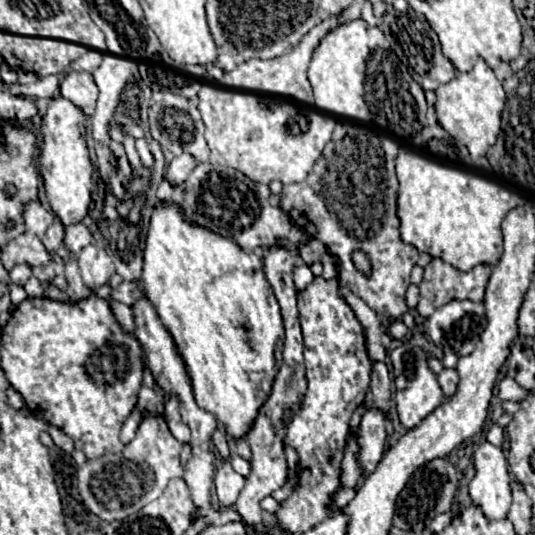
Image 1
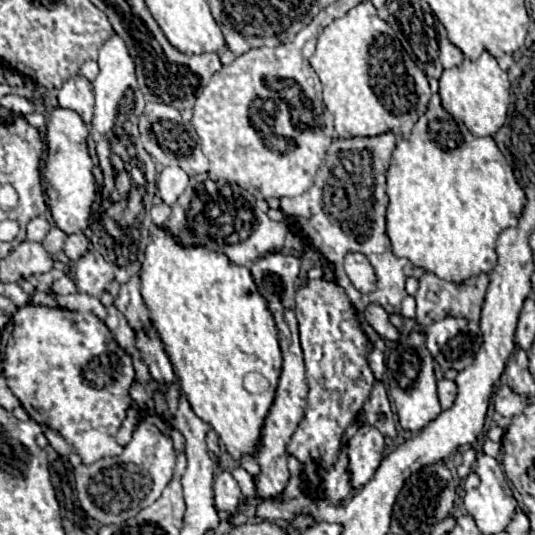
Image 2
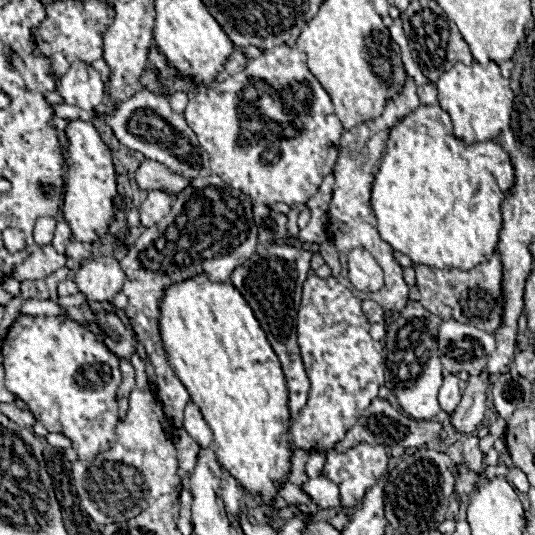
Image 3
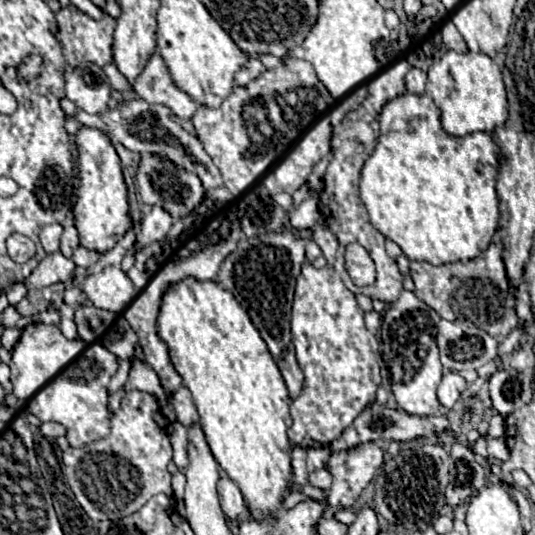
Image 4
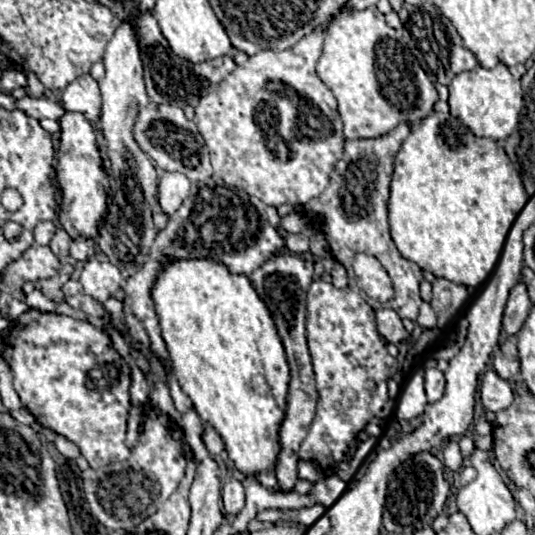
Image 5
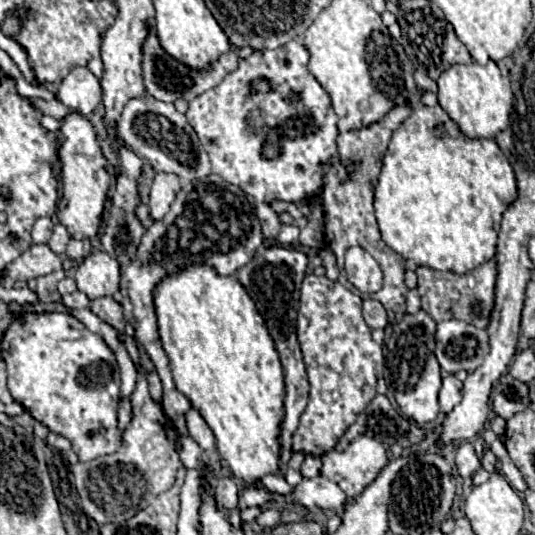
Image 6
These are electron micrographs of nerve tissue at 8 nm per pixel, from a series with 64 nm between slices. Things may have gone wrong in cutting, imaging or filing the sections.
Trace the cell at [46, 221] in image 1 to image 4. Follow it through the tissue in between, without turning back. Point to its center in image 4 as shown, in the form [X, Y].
[50, 237]

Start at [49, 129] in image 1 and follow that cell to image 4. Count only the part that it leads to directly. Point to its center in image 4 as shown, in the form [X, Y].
[101, 217]

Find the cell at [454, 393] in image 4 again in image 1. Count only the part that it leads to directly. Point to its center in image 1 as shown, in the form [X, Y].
[448, 380]

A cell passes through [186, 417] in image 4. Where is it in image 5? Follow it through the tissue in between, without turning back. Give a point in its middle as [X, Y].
[213, 439]

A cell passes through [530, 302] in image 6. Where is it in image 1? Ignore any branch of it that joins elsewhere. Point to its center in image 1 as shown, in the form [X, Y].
[529, 317]

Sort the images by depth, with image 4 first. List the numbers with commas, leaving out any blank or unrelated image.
4, 3, 6, 5, 2, 1

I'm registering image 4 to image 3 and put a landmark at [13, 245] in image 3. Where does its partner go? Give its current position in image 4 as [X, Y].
[18, 251]

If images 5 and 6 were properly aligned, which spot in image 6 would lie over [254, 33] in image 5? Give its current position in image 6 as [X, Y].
[250, 30]

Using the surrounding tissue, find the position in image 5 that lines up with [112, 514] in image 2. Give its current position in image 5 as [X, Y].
[121, 520]

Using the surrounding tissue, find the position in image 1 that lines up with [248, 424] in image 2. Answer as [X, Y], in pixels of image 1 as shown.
[250, 418]

